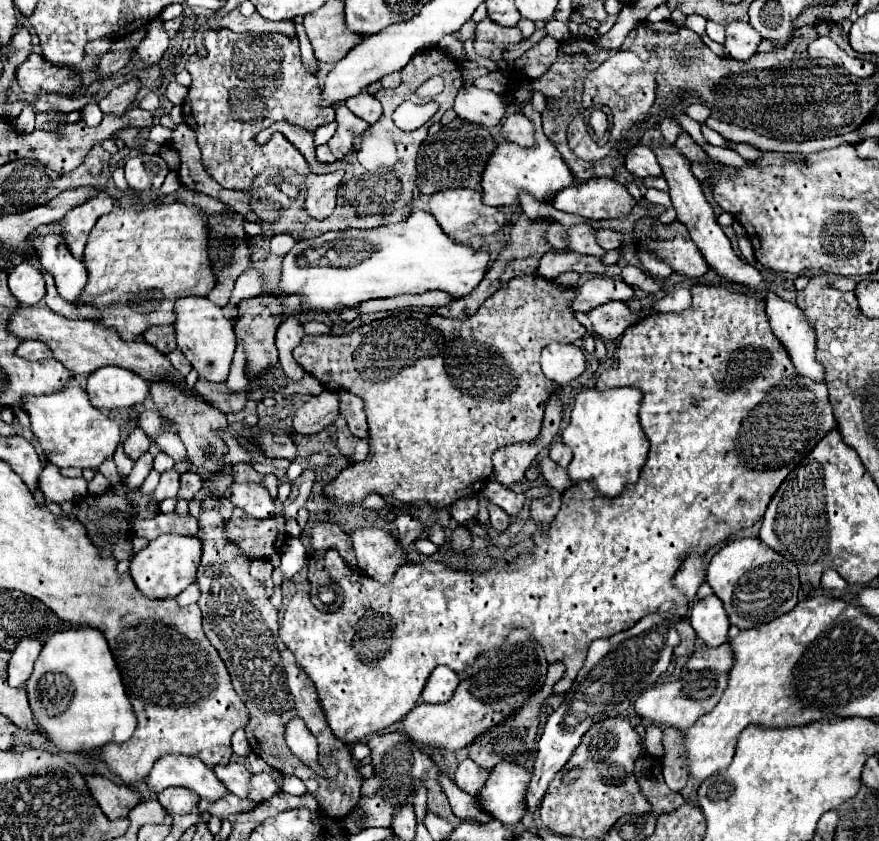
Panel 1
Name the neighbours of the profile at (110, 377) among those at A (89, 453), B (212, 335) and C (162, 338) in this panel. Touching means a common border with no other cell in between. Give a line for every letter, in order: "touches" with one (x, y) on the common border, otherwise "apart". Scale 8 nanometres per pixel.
A: touches (91, 402)
B: apart
C: apart

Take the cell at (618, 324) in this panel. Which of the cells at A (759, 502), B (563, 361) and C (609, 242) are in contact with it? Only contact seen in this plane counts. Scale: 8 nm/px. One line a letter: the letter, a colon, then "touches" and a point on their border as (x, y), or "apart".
A: touches (630, 326)
B: apart
C: apart

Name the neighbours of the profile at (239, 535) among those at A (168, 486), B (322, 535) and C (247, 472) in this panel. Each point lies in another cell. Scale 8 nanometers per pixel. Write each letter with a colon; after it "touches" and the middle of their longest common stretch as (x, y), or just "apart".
A: apart
B: apart
C: apart

